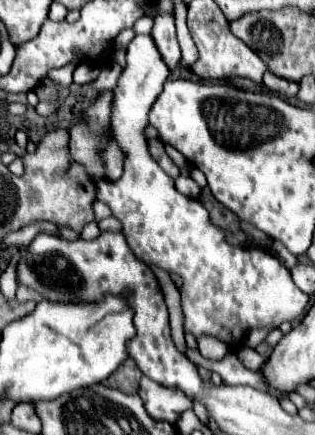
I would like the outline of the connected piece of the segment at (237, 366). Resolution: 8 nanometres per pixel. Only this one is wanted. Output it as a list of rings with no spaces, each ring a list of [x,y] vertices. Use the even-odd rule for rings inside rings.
[[[187,347],[186,355],[195,365],[202,366],[210,372],[218,372],[222,376],[224,384],[246,384],[246,386],[260,388],[264,392],[276,394],[274,390],[268,390],[266,382],[262,380],[262,376],[258,372],[252,372],[252,370],[244,368],[234,352],[226,354],[222,360],[207,360],[200,355],[198,350]]]

